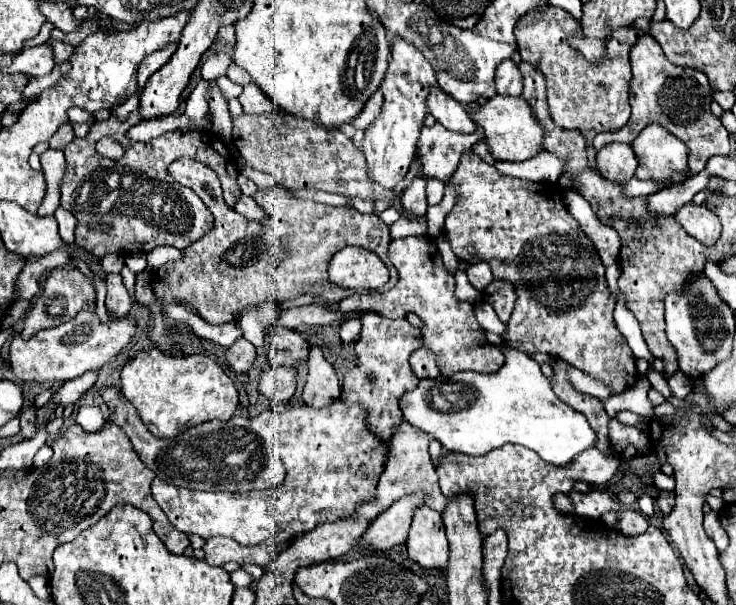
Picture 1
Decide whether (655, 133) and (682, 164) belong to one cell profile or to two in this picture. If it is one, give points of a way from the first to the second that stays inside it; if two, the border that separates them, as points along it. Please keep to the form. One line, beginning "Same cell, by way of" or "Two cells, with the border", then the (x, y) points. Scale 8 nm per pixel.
Same cell, by way of (668, 149)

